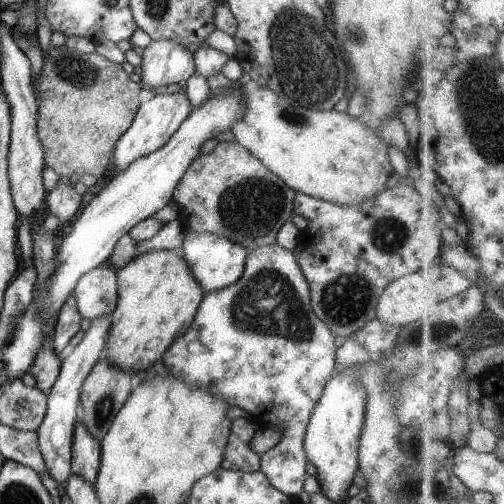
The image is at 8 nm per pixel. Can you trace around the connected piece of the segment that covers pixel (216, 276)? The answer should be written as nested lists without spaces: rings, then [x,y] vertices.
[[[185,233],[181,246],[176,254],[188,264],[193,278],[202,286],[204,292],[220,289],[233,284],[244,269],[245,257],[249,250],[228,238],[211,233]]]

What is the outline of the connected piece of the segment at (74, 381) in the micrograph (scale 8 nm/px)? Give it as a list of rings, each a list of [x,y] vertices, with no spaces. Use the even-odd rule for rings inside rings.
[[[103,315],[92,319],[90,326],[80,342],[69,349],[69,354],[63,354],[60,362],[60,371],[57,378],[46,395],[46,409],[39,426],[36,428],[38,438],[38,449],[41,453],[44,467],[49,476],[57,485],[64,487],[64,482],[70,475],[71,464],[71,445],[73,436],[73,427],[77,421],[77,411],[79,404],[79,387],[85,380],[85,377],[91,372],[92,366],[103,356],[104,340],[106,331],[110,325],[110,315]]]

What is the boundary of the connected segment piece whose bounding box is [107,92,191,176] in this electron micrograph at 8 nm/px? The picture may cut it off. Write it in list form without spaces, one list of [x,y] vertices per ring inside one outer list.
[[[184,93],[158,94],[139,104],[129,128],[115,141],[108,174],[113,176],[121,172],[128,164],[158,149],[179,128],[187,118],[191,108]]]

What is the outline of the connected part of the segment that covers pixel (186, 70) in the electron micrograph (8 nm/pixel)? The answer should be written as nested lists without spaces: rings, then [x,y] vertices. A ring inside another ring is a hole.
[[[168,40],[151,41],[149,46],[139,50],[140,60],[140,82],[143,86],[157,88],[157,86],[167,86],[173,83],[184,83],[191,73],[194,72],[193,49],[183,47],[179,43]]]

